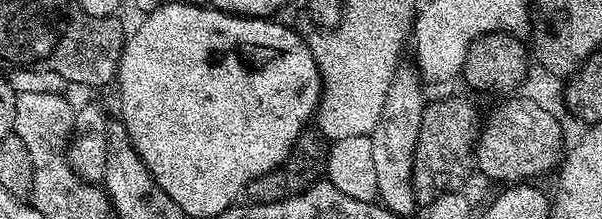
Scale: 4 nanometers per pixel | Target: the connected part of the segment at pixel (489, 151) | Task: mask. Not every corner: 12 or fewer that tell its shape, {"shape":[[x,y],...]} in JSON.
{"shape":[[504,101],[474,145],[475,167],[504,186],[561,163],[550,109]]}

